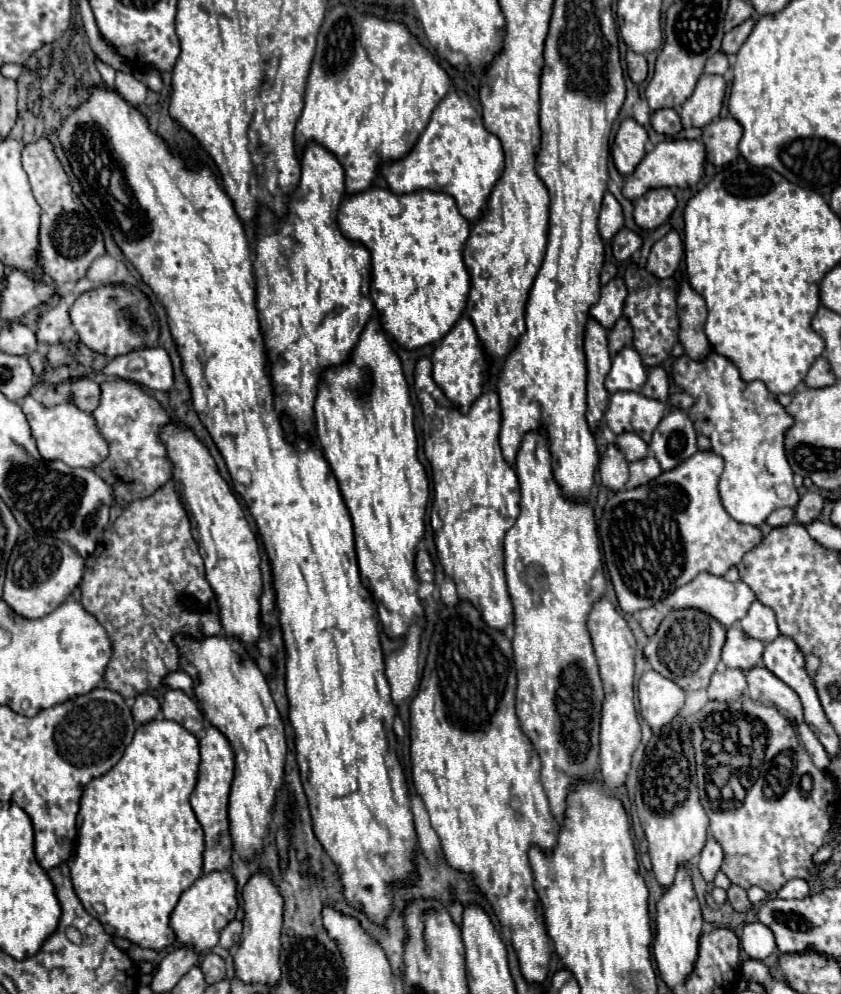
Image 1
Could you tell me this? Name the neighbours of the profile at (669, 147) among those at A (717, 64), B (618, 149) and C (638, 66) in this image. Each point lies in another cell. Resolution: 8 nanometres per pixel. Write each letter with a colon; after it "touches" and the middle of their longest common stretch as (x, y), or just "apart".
A: apart
B: touches (636, 166)
C: apart

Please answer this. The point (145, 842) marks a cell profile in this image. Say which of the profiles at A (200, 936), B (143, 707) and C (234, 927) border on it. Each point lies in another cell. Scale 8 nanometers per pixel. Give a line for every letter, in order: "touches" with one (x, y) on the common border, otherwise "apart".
A: touches (175, 907)
B: touches (149, 721)
C: apart

